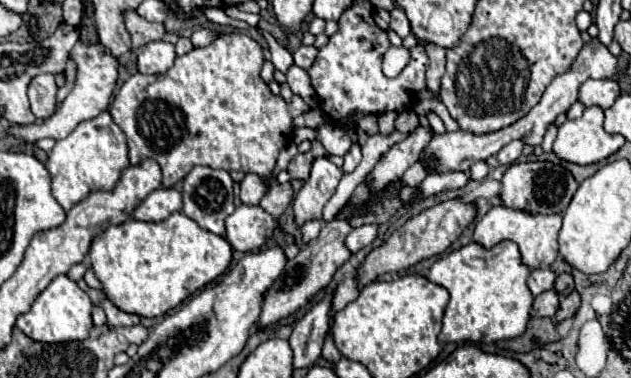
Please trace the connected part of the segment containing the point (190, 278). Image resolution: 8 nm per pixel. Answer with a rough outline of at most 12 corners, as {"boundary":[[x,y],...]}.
{"boundary":[[183,212],[131,218],[89,260],[117,308],[155,318],[231,264]]}

